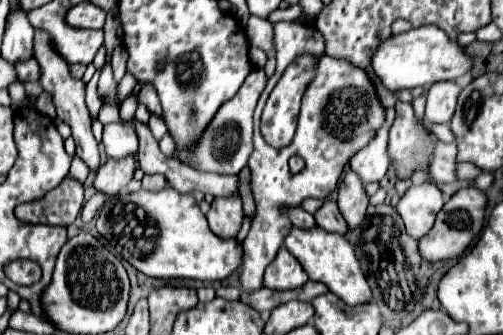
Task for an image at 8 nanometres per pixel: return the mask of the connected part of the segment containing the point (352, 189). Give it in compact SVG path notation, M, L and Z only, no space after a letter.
M352 170L346 172L344 180L338 186L338 208L340 208L342 216L346 218L348 232L354 230L356 226L360 226L366 216L368 196L364 192L360 178Z

